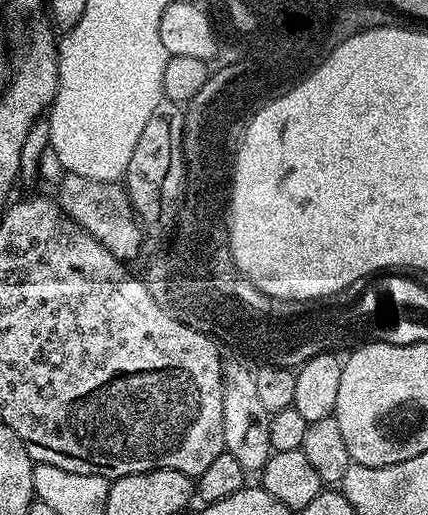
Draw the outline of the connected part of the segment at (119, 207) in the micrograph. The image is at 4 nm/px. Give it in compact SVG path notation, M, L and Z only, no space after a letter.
M64 175L58 181L57 203L67 219L74 222L86 235L92 236L101 246L108 248L116 259L130 262L143 244L144 229L135 214L135 208L126 191L118 183L86 180L80 176Z

